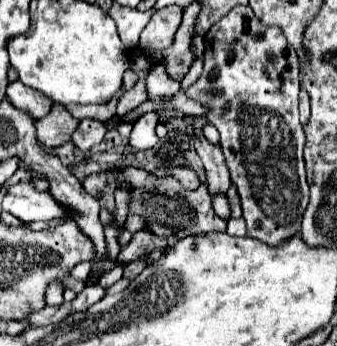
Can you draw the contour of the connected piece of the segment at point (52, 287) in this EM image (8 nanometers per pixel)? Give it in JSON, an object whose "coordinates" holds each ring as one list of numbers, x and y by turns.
{"coordinates":[[52,280,46,288,46,304,50,306,56,306,56,304,62,304,64,298,62,298,62,280]]}

